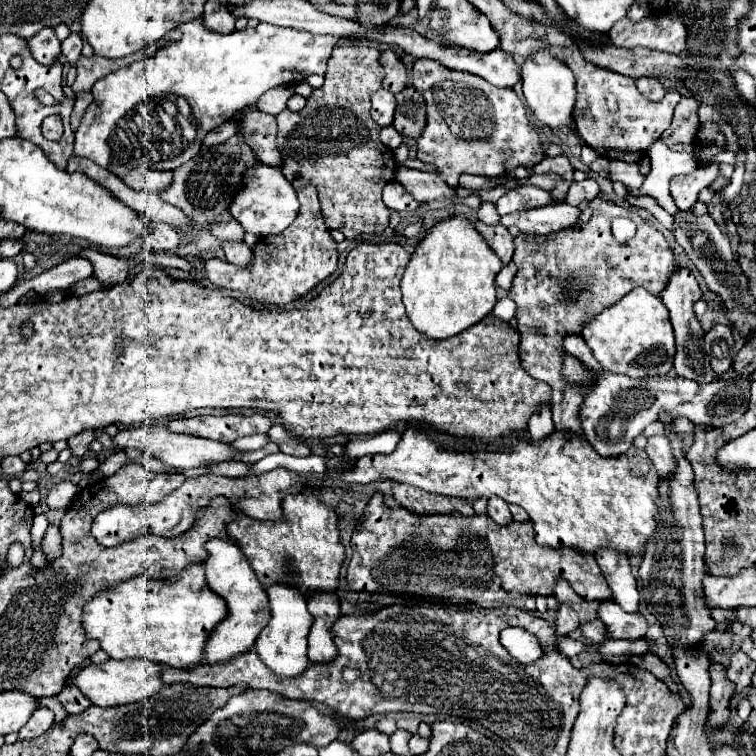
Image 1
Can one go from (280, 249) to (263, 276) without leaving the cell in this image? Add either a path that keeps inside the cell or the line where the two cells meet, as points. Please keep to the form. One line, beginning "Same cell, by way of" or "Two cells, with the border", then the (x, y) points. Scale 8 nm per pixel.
Same cell, by way of (281, 268)

